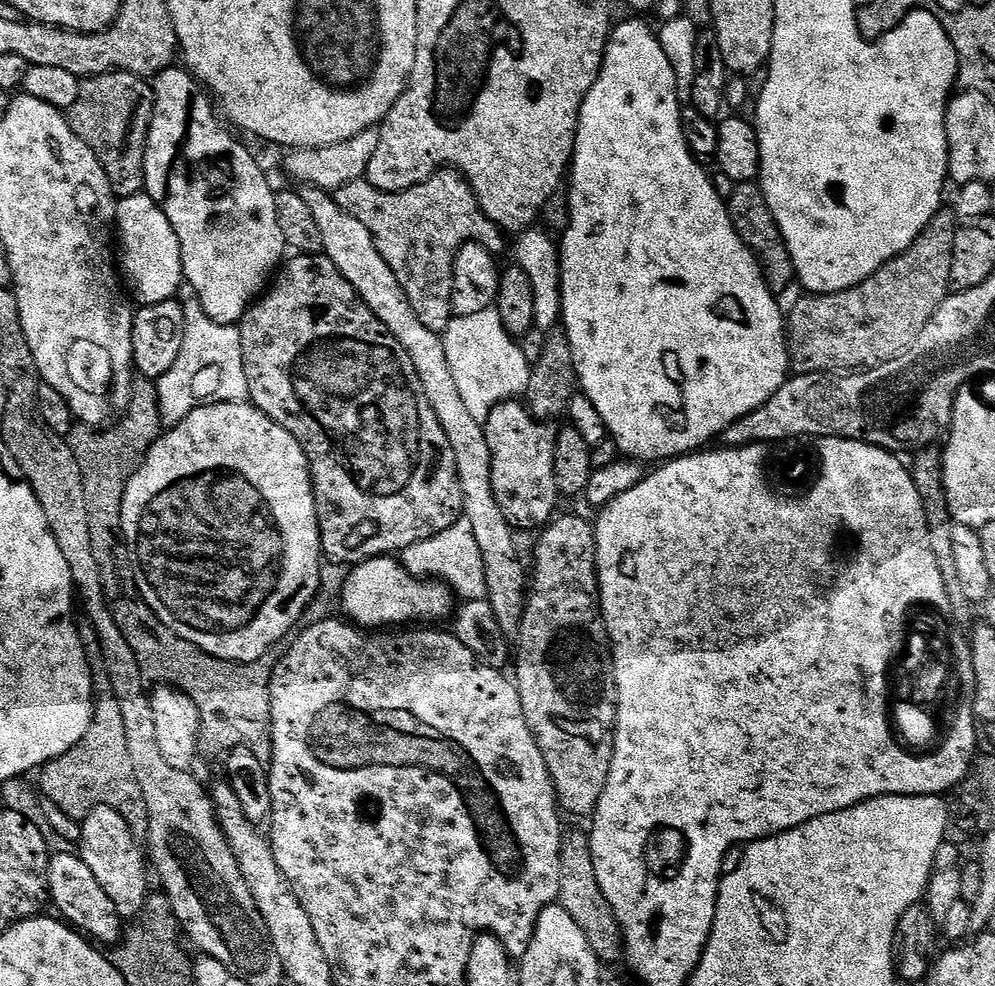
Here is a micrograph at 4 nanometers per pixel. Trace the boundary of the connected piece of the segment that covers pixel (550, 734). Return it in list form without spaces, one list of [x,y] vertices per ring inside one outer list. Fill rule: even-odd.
[[[560,514],[540,534],[540,541],[536,544],[536,573],[533,576],[531,573],[530,576],[531,595],[527,597],[524,606],[524,616],[520,620],[518,633],[520,645],[517,648],[515,645],[514,648],[514,664],[516,660],[514,683],[520,695],[526,722],[542,750],[542,758],[546,762],[548,772],[552,776],[552,784],[556,788],[556,799],[559,807],[567,815],[569,812],[572,816],[588,818],[596,811],[598,798],[602,798],[602,790],[606,786],[606,778],[610,774],[610,762],[612,761],[614,738],[616,737],[616,671],[612,665],[612,645],[608,639],[608,627],[604,625],[604,613],[600,611],[600,605],[596,597],[598,592],[598,581],[596,578],[596,529],[589,521],[587,524],[580,516],[563,516],[563,514]]]

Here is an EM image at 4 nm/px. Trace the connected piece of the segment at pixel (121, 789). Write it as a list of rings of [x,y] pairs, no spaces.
[[[87,618],[81,619],[78,627],[80,645],[84,647],[88,670],[94,677],[92,721],[82,742],[39,769],[38,788],[44,800],[54,802],[62,814],[77,822],[83,821],[86,813],[98,806],[118,810],[118,814],[126,818],[137,841],[144,842],[148,839],[148,829],[144,826],[144,818],[148,815],[146,798],[142,798],[142,786],[138,786],[134,765],[130,763],[130,749],[126,747],[126,729],[122,723],[122,706],[118,706],[118,698],[114,698],[110,678],[106,675],[106,662],[96,627]]]

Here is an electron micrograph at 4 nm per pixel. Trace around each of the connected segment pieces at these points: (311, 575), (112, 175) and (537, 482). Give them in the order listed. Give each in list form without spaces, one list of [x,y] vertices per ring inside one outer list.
[[[240,402],[201,404],[181,424],[171,425],[165,436],[164,433],[157,435],[142,463],[128,479],[121,516],[124,539],[128,541],[135,567],[138,569],[136,584],[140,587],[142,598],[148,603],[150,610],[154,610],[156,617],[166,627],[172,628],[174,634],[186,638],[186,642],[198,646],[206,654],[237,664],[249,664],[262,658],[262,654],[266,654],[271,648],[277,647],[281,643],[280,639],[297,627],[300,616],[319,590],[322,549],[309,453],[300,445],[298,438],[290,434],[290,430],[278,426],[278,422],[271,420],[264,412],[259,412],[251,403],[236,403]]]
[[[111,71],[89,75],[80,85],[78,98],[70,109],[72,128],[102,162],[117,197],[134,196],[144,188],[144,155],[155,107],[151,83],[134,73]]]
[[[507,400],[493,408],[484,424],[486,442],[492,455],[492,485],[496,501],[502,514],[506,514],[508,523],[517,529],[539,529],[558,512],[558,489],[554,474],[556,432],[548,428],[551,427],[537,420],[523,403],[516,400]]]

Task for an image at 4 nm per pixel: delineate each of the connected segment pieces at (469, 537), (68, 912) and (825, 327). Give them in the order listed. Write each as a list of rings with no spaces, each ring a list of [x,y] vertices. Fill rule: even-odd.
[[[463,516],[438,535],[404,548],[400,561],[412,575],[428,575],[448,583],[459,595],[462,594],[463,599],[483,599],[487,595],[481,550],[474,539],[472,527]],[[476,588],[480,588],[480,592],[476,592]]]
[[[58,853],[53,855],[48,862],[46,879],[51,903],[56,903],[57,910],[61,912],[57,913],[71,927],[101,945],[112,943],[115,945],[121,939],[122,918],[116,913],[114,902],[110,902],[110,898],[106,898],[106,892],[102,890],[102,886],[98,886],[98,878],[94,878],[90,866],[86,866],[86,862],[79,854]]]
[[[944,210],[939,213],[937,219],[933,220],[923,232],[920,237],[916,239],[916,243],[911,248],[900,253],[895,260],[882,265],[876,273],[868,280],[864,281],[859,288],[847,288],[844,292],[833,292],[831,294],[804,294],[804,297],[797,302],[792,308],[792,313],[789,311],[786,316],[786,339],[788,342],[789,356],[796,352],[796,356],[790,360],[790,368],[793,373],[797,373],[800,368],[816,368],[818,371],[834,371],[841,368],[849,368],[850,371],[857,371],[865,369],[869,364],[881,362],[882,365],[888,366],[893,362],[900,360],[904,353],[907,353],[908,347],[915,345],[925,329],[926,324],[930,322],[930,318],[934,317],[935,312],[943,302],[950,295],[951,285],[951,260],[952,251],[954,250],[954,238],[956,237],[956,229],[958,227],[957,221],[954,219],[951,211]]]

